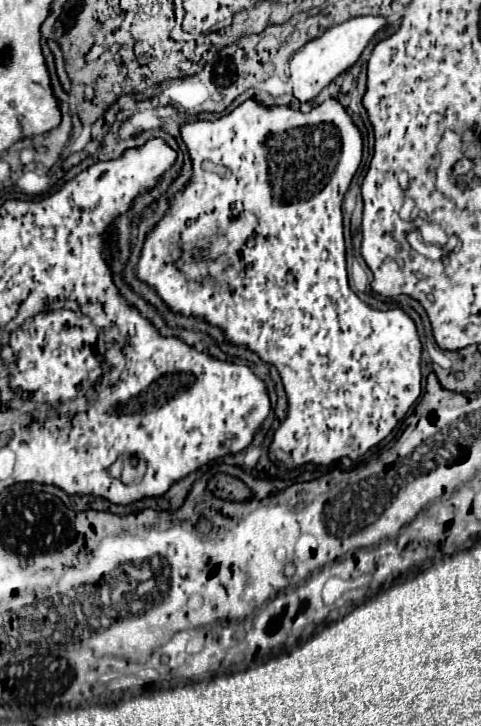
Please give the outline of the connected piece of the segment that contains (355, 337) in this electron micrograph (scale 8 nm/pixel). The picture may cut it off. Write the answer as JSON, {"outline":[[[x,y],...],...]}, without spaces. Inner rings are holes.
{"outline":[[[336,97],[326,99],[322,105],[314,107],[310,113],[302,113],[302,111],[296,111],[296,109],[290,109],[290,107],[266,107],[266,105],[262,105],[262,103],[258,103],[254,99],[246,99],[234,111],[230,111],[230,113],[226,113],[226,115],[214,119],[214,121],[192,121],[192,123],[186,121],[180,127],[180,137],[184,139],[184,143],[188,147],[188,157],[192,161],[192,177],[186,183],[184,191],[178,193],[176,197],[172,197],[170,211],[164,215],[164,219],[154,225],[150,235],[146,235],[144,251],[142,251],[140,261],[136,265],[138,281],[142,281],[144,285],[150,285],[172,311],[182,313],[184,317],[200,317],[200,319],[208,321],[210,325],[216,325],[226,335],[226,343],[246,347],[248,351],[254,351],[262,361],[266,361],[266,363],[270,363],[270,365],[274,365],[278,369],[278,373],[282,377],[282,385],[284,385],[286,397],[288,397],[288,415],[280,423],[280,427],[276,429],[276,433],[272,437],[272,447],[290,453],[292,459],[298,465],[302,465],[302,463],[330,465],[332,461],[342,459],[342,457],[358,459],[370,447],[378,445],[396,427],[396,423],[408,413],[408,409],[414,405],[414,401],[421,396],[422,379],[422,345],[420,339],[418,339],[418,331],[416,331],[414,321],[400,307],[380,311],[380,309],[374,309],[374,307],[366,305],[348,285],[342,199],[344,199],[344,193],[348,191],[350,181],[352,181],[352,177],[354,177],[354,173],[356,173],[356,169],[360,167],[360,161],[362,161],[364,139],[362,139],[360,129],[354,125],[352,117],[346,113],[344,105]],[[318,125],[322,125],[322,135],[284,135],[284,133],[290,133],[296,127],[316,129]],[[208,224],[218,224],[219,229],[214,235],[208,237],[208,247],[202,249],[199,246],[199,235],[202,232],[209,232]],[[186,245],[188,245],[189,252],[196,254],[198,263],[206,263],[206,265],[220,263],[224,267],[220,277],[214,279],[208,274],[204,281],[186,281],[177,265],[183,251],[186,249]],[[228,267],[234,269],[234,279],[232,281],[228,279],[230,273],[226,273],[226,271],[230,271]]]}

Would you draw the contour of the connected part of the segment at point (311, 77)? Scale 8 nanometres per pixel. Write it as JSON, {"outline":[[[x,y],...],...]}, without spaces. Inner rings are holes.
{"outline":[[[372,15],[354,17],[340,25],[326,29],[320,37],[316,37],[316,39],[304,43],[300,49],[296,49],[290,57],[290,81],[292,81],[294,97],[302,103],[312,101],[332,79],[336,79],[342,71],[346,71],[348,67],[352,67],[358,61],[358,57],[364,51],[364,47],[368,45],[368,41],[384,25],[386,25],[384,17],[372,17]]]}

